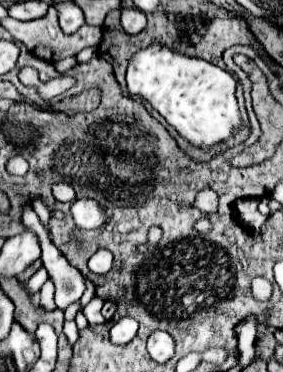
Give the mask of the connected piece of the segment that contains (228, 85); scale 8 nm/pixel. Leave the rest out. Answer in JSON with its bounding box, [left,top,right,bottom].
[127,43,241,151]

